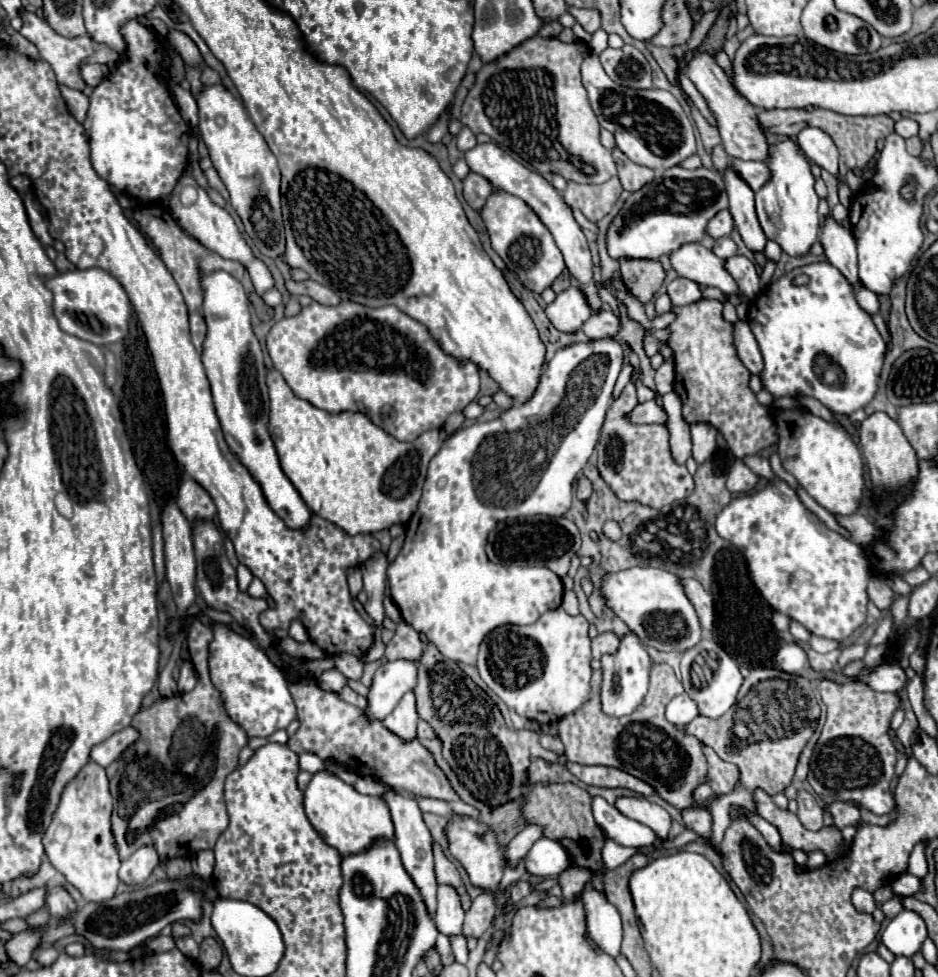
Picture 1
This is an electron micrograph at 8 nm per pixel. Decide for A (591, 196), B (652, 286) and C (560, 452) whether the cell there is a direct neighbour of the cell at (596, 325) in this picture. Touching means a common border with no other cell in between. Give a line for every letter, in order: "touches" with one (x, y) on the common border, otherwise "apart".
A: apart
B: apart
C: touches (601, 337)

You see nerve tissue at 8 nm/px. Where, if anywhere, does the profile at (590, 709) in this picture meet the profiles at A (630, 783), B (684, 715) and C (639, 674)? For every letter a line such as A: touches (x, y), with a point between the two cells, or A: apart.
A: touches (615, 768)
B: touches (671, 722)
C: touches (635, 709)

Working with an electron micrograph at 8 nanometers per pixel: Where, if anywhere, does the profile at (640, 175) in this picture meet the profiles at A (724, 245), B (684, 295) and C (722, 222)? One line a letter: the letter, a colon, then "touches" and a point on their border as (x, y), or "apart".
A: apart
B: apart
C: apart

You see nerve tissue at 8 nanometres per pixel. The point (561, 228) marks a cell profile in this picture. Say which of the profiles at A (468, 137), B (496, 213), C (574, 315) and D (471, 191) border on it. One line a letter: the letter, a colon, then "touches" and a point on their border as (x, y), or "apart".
A: touches (468, 148)
B: touches (539, 218)
C: touches (585, 299)
D: touches (483, 176)

